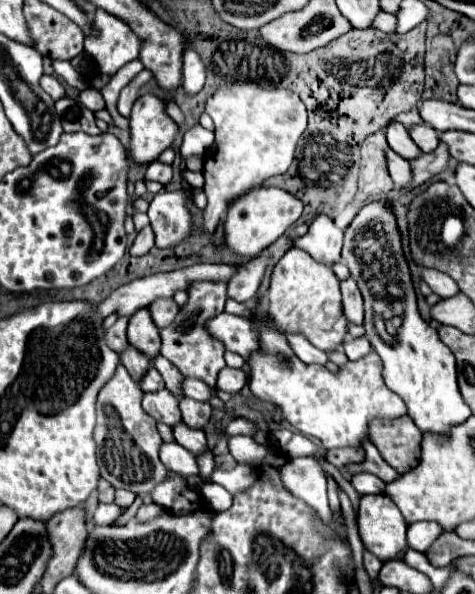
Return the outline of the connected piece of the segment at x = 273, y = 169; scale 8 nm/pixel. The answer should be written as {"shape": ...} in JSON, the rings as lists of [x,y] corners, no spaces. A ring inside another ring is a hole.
{"shape":[[[251,82],[219,86],[205,102],[205,112],[215,124],[215,142],[205,156],[203,176],[209,204],[203,214],[203,232],[215,232],[227,202],[263,184],[267,178],[285,174],[295,158],[295,148],[307,128],[307,110],[291,90],[265,90]]]}

